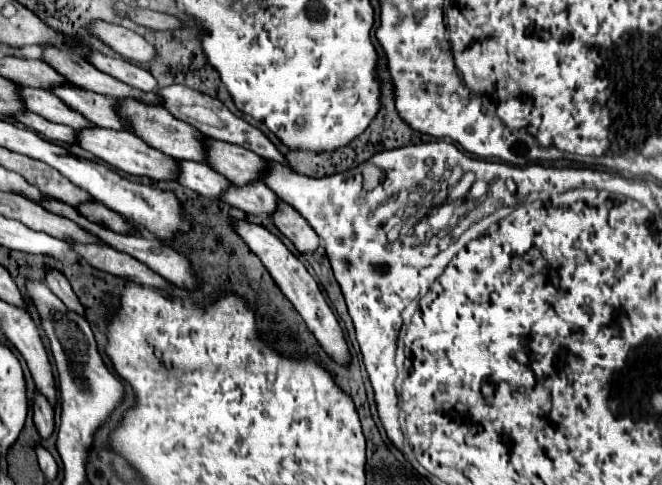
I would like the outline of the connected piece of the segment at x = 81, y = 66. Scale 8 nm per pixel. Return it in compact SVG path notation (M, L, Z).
M49 45L43 47L43 51L45 51L45 61L81 89L109 95L115 99L135 99L147 105L161 105L161 97L157 97L157 93L141 93L131 85L125 85L123 81L117 81L115 77L101 73L99 69L89 65L89 61L85 61L81 55L69 49L59 49L55 45Z

